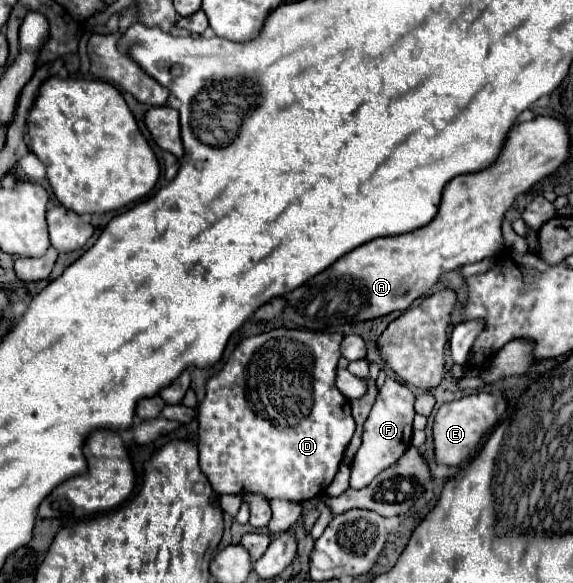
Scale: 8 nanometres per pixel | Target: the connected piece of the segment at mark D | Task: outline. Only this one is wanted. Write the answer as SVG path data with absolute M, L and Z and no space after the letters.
M273 329L247 337L235 347L225 367L207 381L205 399L199 405L199 463L215 491L221 495L259 493L269 501L287 499L297 503L325 493L355 431L349 399L335 387L343 338L339 332Z

